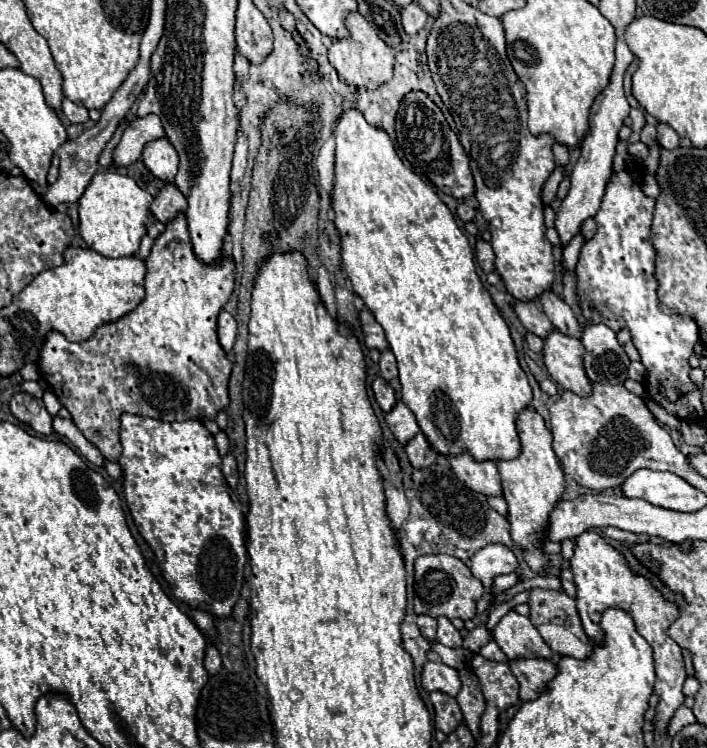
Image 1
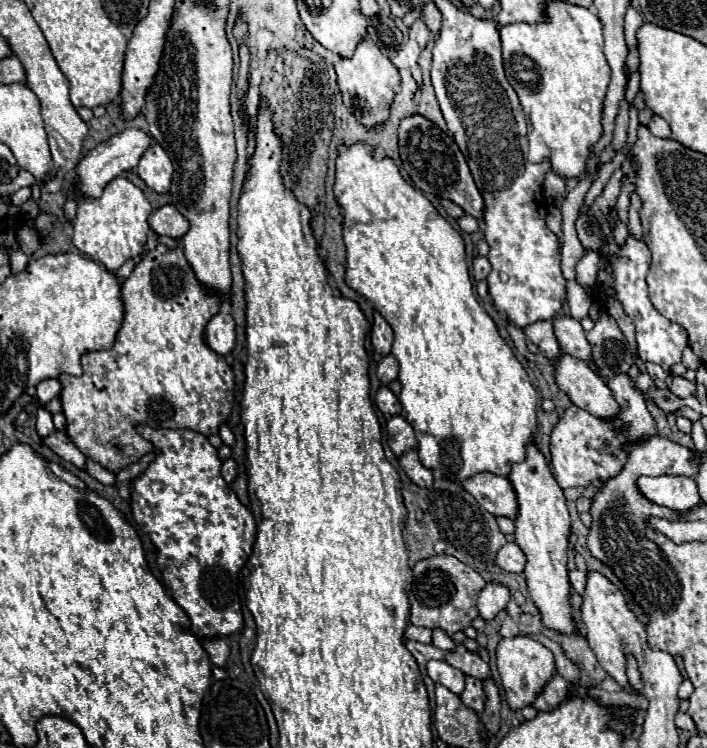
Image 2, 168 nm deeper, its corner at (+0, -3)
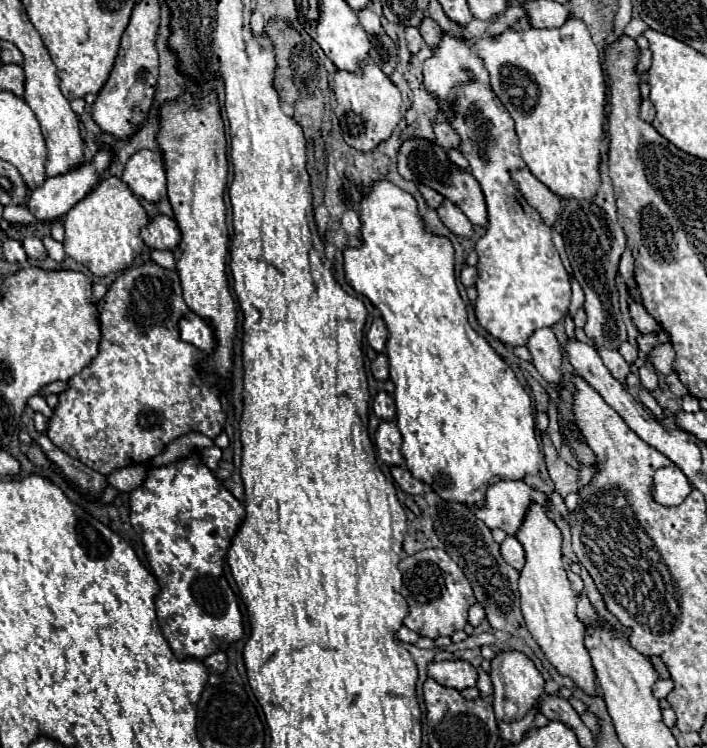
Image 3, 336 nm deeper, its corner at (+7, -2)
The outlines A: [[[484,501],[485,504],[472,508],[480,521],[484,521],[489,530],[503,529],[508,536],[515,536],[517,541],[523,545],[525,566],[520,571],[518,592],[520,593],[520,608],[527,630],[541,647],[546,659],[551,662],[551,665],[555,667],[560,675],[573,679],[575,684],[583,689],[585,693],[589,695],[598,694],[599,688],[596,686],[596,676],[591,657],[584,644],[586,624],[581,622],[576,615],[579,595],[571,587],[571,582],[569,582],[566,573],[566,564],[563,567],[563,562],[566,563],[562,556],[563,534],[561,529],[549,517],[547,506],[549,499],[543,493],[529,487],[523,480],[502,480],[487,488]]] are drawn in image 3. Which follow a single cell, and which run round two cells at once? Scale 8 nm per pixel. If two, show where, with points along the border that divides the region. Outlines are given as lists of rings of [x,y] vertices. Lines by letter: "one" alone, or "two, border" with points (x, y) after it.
A: two, border (546, 505), (533, 500), (524, 512), (522, 522), (515, 535)

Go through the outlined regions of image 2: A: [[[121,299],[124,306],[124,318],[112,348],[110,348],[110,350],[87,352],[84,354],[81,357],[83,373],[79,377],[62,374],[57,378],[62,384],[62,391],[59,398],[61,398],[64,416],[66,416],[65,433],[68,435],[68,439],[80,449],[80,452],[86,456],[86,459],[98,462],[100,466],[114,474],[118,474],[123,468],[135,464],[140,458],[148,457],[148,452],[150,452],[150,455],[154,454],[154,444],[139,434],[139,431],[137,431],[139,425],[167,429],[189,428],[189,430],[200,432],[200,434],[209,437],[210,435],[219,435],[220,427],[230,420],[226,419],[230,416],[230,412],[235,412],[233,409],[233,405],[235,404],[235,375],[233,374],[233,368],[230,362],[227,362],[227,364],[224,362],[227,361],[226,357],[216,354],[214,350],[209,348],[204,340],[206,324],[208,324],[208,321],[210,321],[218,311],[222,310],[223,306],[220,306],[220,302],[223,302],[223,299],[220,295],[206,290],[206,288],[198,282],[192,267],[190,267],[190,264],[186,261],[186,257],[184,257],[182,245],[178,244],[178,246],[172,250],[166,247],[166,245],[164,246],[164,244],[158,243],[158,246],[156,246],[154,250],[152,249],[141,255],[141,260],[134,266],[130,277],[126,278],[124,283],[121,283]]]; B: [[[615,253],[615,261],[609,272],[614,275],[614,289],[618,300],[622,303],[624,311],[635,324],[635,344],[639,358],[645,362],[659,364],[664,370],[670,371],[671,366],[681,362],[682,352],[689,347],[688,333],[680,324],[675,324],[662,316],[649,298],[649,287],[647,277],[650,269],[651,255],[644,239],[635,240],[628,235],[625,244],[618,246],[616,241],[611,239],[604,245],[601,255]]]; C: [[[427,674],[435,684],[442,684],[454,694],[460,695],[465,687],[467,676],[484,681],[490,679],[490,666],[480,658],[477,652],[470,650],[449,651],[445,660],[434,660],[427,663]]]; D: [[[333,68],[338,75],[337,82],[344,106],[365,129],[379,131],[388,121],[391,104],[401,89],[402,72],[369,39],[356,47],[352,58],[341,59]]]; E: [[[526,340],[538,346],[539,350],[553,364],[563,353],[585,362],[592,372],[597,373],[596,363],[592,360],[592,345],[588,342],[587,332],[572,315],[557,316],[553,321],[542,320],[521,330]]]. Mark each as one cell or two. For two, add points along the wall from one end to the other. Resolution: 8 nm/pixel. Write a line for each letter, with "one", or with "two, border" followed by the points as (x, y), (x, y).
A: one
B: one
C: two, border (444, 660), (457, 667), (466, 676)
D: one
E: two, border (553, 321), (553, 332), (563, 352)

